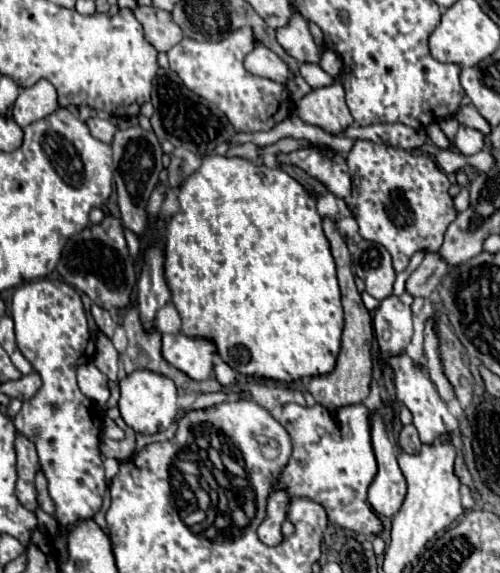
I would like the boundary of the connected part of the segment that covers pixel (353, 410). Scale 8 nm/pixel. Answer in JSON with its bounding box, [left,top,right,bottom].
[258,403,382,545]

